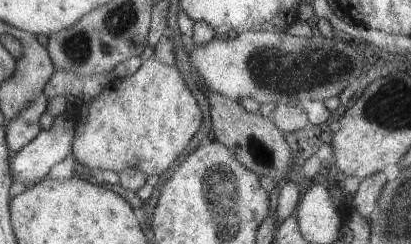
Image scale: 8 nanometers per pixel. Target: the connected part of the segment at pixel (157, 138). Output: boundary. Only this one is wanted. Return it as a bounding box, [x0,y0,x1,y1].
[71,53,202,177]

